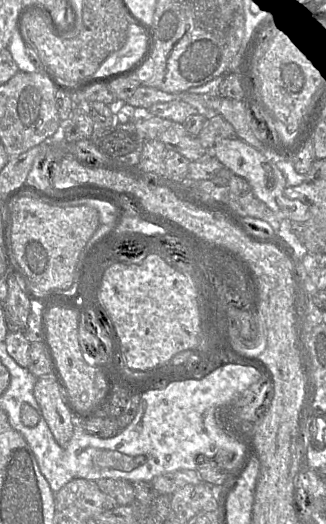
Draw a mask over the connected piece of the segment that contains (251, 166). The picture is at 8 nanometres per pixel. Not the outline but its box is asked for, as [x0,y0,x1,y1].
[207,137,310,222]

